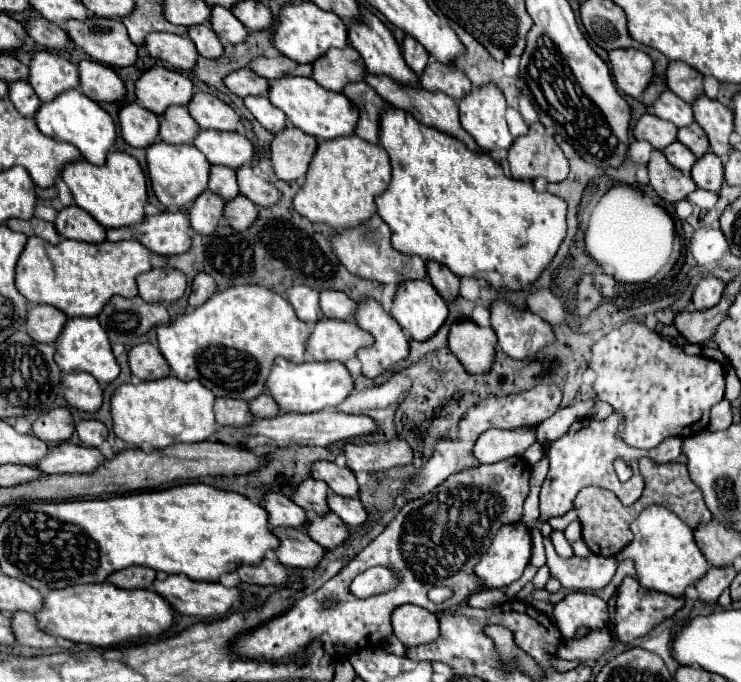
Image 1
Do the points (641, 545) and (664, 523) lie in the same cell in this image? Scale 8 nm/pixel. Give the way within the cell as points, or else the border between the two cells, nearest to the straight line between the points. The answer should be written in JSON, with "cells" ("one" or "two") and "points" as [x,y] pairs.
{"cells":"one","points":[[658,541]]}

